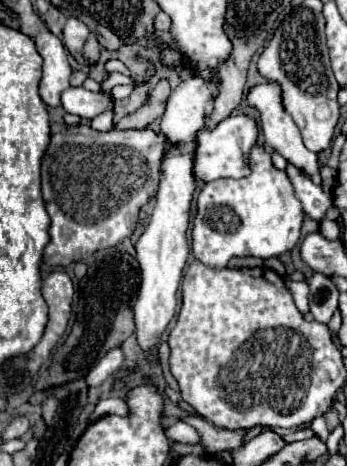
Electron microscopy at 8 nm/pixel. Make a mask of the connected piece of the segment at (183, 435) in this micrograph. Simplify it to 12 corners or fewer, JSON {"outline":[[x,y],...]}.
{"outline":[[177,422],[167,436],[183,444],[201,444],[201,436],[187,422]]}

